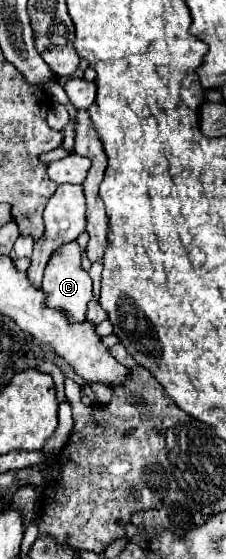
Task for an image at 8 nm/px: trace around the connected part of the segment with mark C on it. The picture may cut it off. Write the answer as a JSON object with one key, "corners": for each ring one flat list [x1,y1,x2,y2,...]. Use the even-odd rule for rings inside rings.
{"corners":[[76,241,62,243,56,249,56,253,52,253,52,257,46,265,42,289,48,293,48,307,66,311,72,321,84,321,86,305,92,299,92,279,90,279,88,271,82,267,82,249]]}

